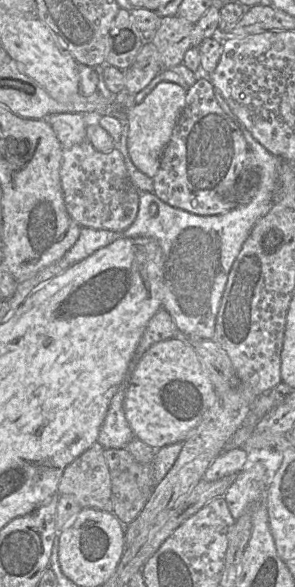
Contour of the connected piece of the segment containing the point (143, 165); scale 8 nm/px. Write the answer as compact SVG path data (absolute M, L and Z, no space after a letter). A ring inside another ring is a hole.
M161 82L140 104L127 110L126 121L129 125L127 149L129 156L136 168L151 179L158 171L162 153L185 106L186 94L187 92L178 84Z

